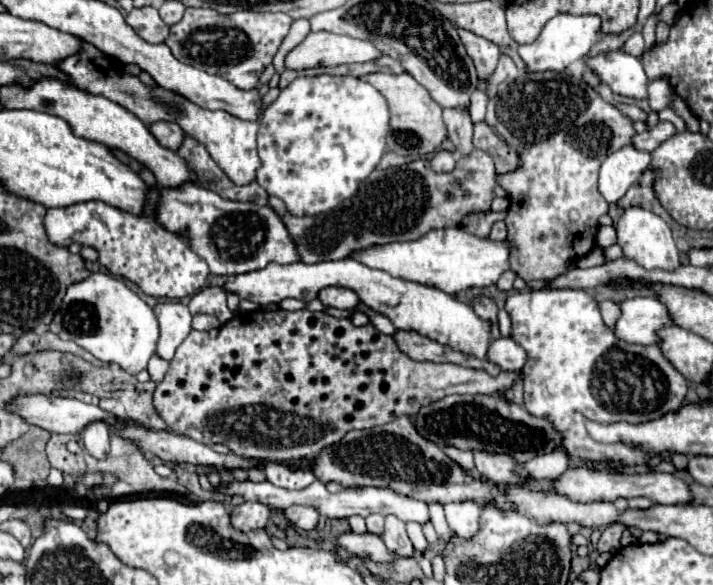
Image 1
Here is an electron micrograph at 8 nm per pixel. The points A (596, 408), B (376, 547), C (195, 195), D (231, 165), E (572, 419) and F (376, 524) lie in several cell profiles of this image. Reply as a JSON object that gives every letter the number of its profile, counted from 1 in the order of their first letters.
{"A":1,"B":2,"C":3,"D":4,"E":1,"F":5}

